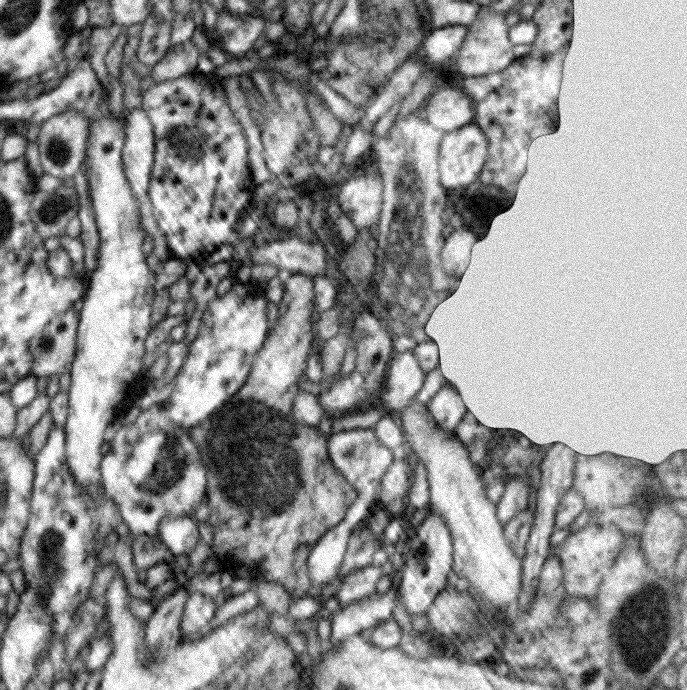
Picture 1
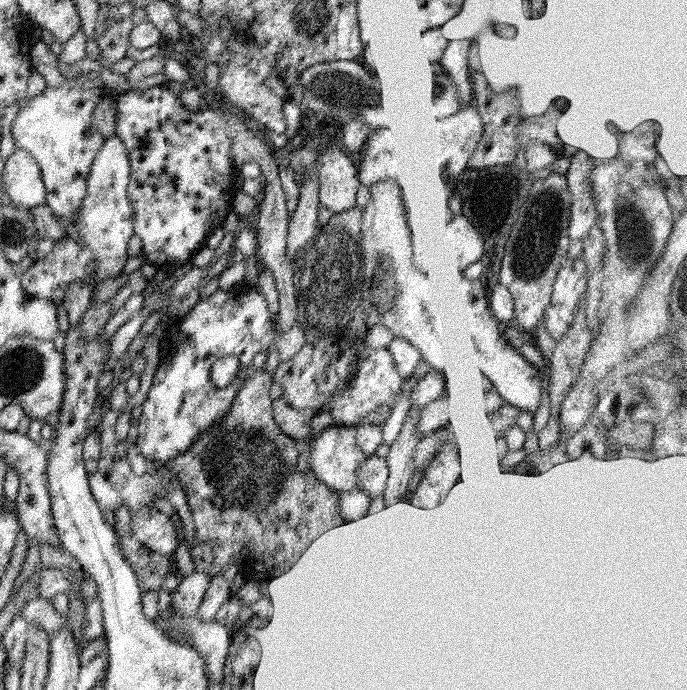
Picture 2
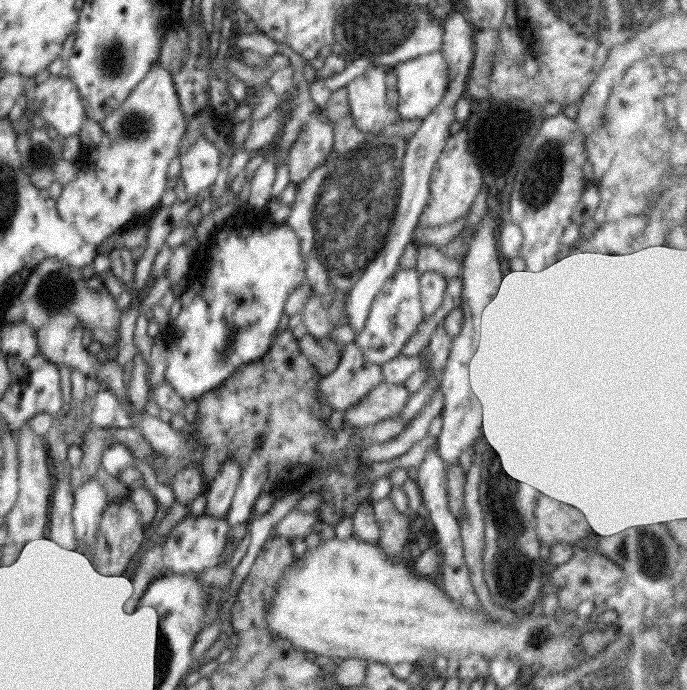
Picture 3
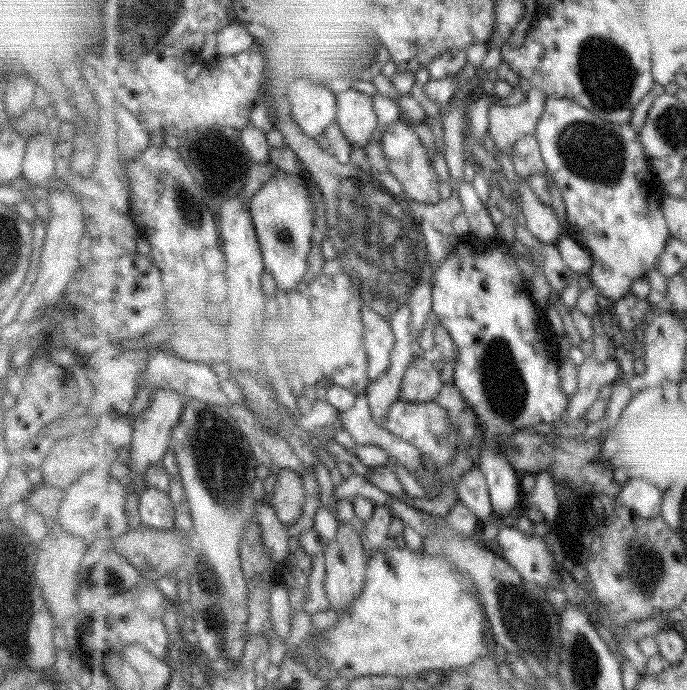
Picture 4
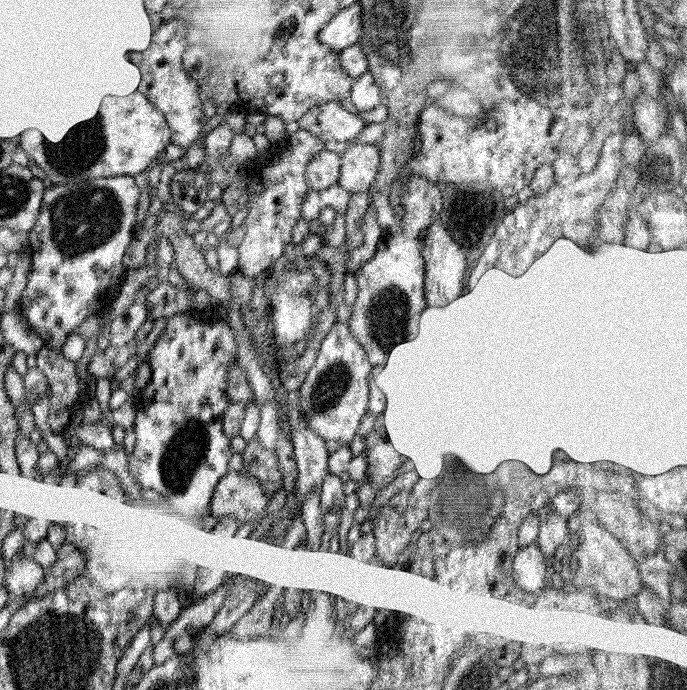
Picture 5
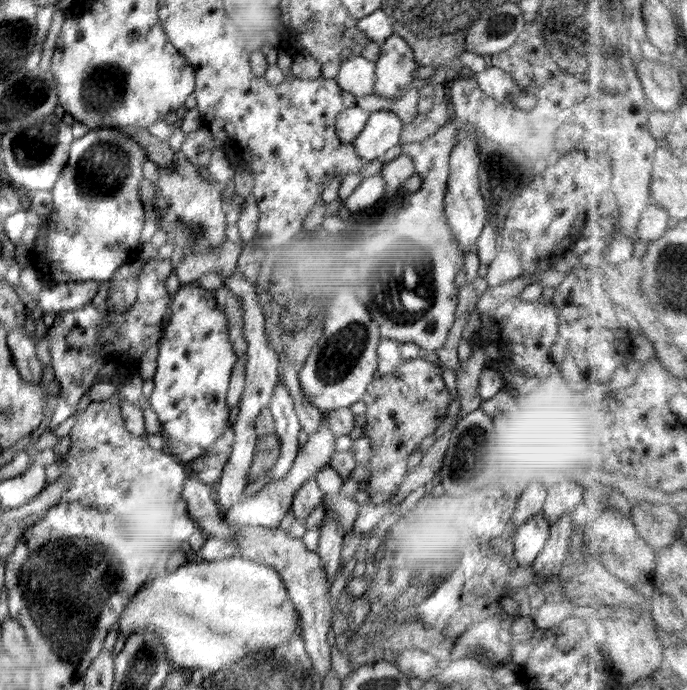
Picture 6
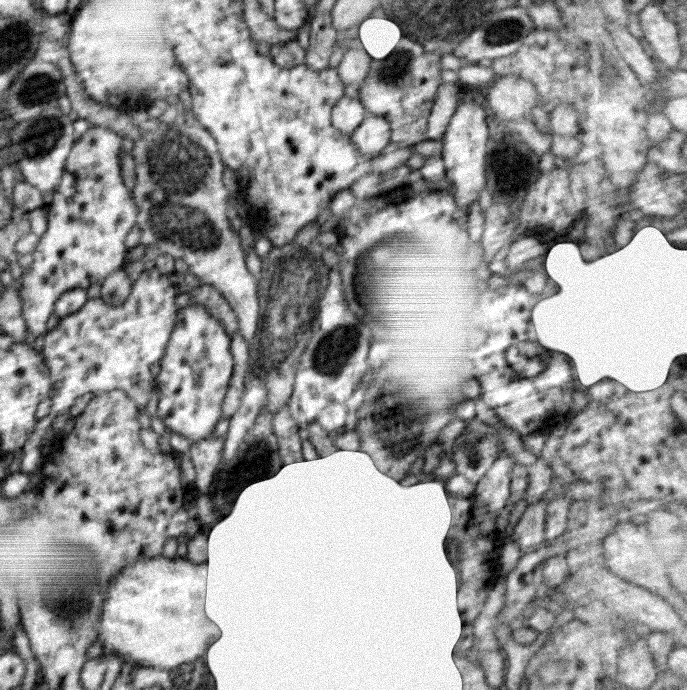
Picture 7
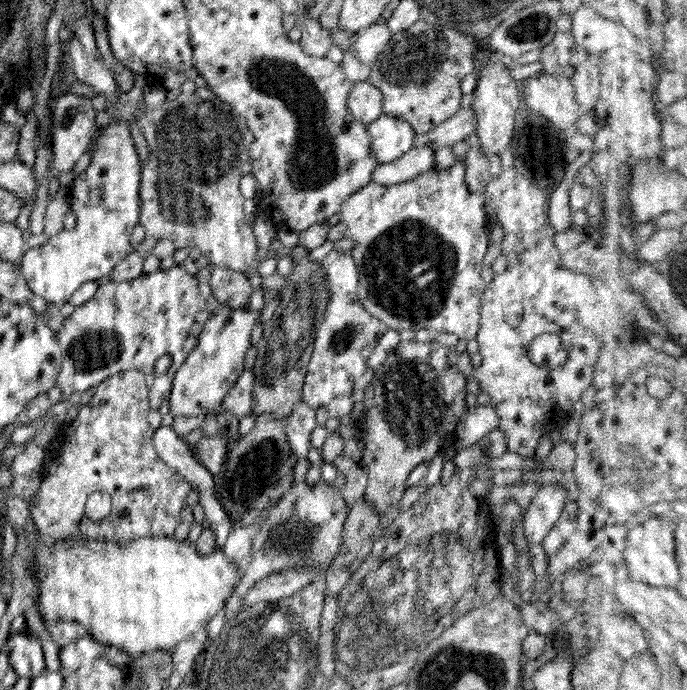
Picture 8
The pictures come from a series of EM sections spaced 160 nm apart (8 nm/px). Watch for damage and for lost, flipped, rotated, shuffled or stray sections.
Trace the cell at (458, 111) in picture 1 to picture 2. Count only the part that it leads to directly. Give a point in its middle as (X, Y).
(340, 90)

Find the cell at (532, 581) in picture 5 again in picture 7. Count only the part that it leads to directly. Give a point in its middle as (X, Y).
(529, 534)

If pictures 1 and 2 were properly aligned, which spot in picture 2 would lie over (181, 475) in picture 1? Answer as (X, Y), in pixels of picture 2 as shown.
(171, 490)

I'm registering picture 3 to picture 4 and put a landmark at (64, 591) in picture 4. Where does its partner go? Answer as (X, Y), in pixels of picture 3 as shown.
(669, 561)

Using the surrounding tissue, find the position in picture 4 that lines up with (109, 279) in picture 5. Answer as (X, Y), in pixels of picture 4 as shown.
(572, 215)

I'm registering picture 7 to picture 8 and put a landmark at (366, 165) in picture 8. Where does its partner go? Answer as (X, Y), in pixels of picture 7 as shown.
(346, 175)

